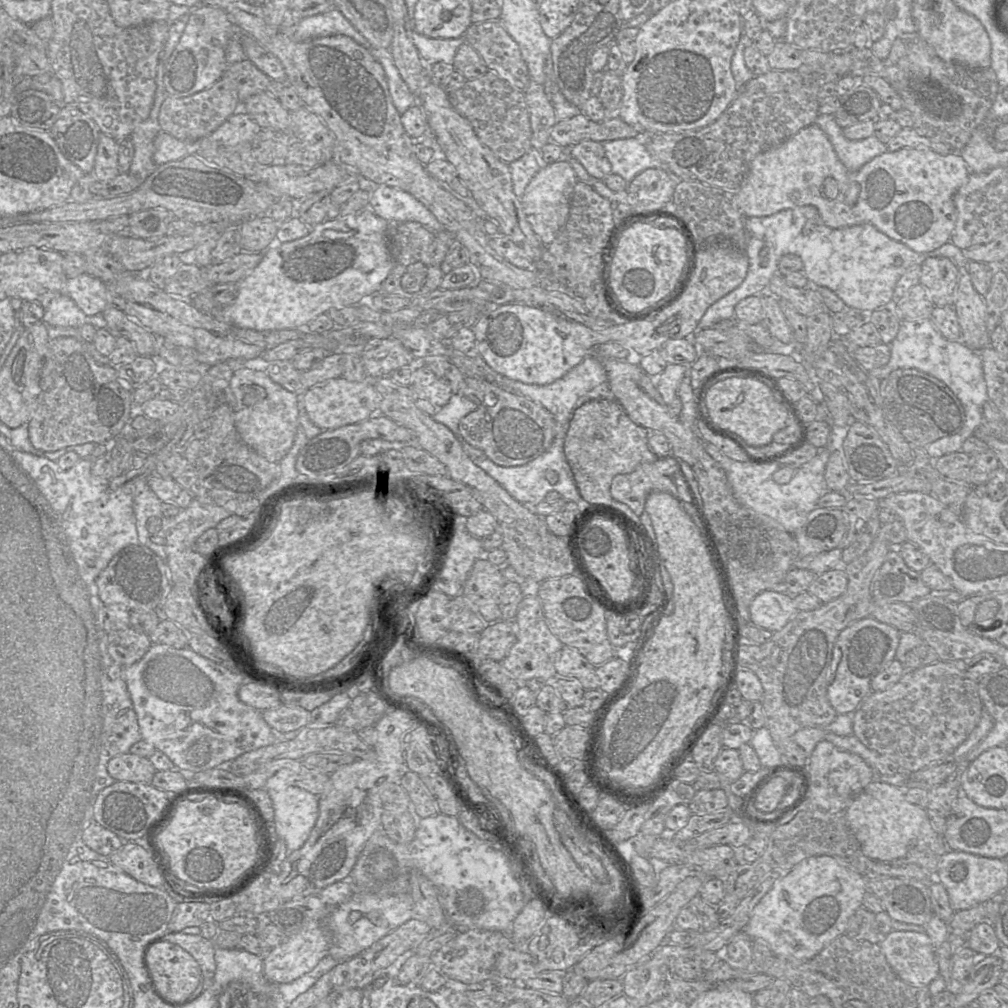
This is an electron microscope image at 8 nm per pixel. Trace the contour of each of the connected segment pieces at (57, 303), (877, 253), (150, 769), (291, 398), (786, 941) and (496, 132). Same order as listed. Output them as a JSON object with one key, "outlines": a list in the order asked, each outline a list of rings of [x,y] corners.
{"outlines":[[[[60,295],[45,306],[42,322],[47,326],[81,327],[91,324],[97,329],[107,328],[102,315],[87,315],[67,295]]],[[[798,206],[779,211],[770,216],[746,217],[745,229],[747,232],[747,244],[745,254],[749,260],[749,267],[744,281],[733,291],[712,304],[698,324],[697,330],[712,328],[721,320],[734,317],[736,305],[743,299],[767,292],[768,284],[779,270],[780,259],[787,254],[799,256],[803,262],[802,272],[810,282],[816,286],[827,287],[839,296],[843,302],[855,311],[873,312],[877,309],[889,307],[896,283],[904,274],[906,269],[913,264],[921,263],[928,257],[946,257],[952,260],[957,266],[966,266],[968,259],[964,256],[962,249],[952,242],[938,247],[937,249],[918,253],[905,244],[889,238],[871,224],[860,224],[850,227],[833,229],[823,224],[823,220],[816,207]]],[[[130,752],[120,754],[109,760],[108,773],[116,781],[151,784],[157,771],[149,758]]],[[[241,368],[230,381],[235,398],[235,426],[244,443],[271,462],[279,462],[291,449],[298,429],[299,396],[273,382],[263,371]]],[[[828,855],[808,857],[776,880],[754,907],[744,932],[752,940],[765,943],[775,956],[811,959],[834,939],[844,935],[850,918],[862,906],[866,890],[866,879],[841,859]]],[[[488,71],[479,78],[467,80],[462,88],[448,95],[448,100],[469,120],[479,140],[501,161],[509,164],[532,148],[530,114],[524,91],[513,87],[495,72]]]]}

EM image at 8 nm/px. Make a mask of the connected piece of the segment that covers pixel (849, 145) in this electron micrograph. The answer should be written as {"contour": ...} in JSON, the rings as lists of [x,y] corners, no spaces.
{"contour":[[[819,114],[814,124],[827,135],[837,157],[849,171],[858,171],[873,158],[887,152],[886,144],[874,135],[863,140],[848,140],[834,115]]]}

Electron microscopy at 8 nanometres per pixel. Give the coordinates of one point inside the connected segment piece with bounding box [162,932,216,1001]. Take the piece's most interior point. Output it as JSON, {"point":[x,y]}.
{"point":[202,950]}

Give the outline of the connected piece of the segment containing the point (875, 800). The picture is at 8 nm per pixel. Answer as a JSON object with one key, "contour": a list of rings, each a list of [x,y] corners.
{"contour":[[[877,777],[852,800],[843,813],[863,854],[882,862],[905,856],[917,839],[922,823],[928,819],[926,808],[906,799],[905,788],[882,782]]]}

